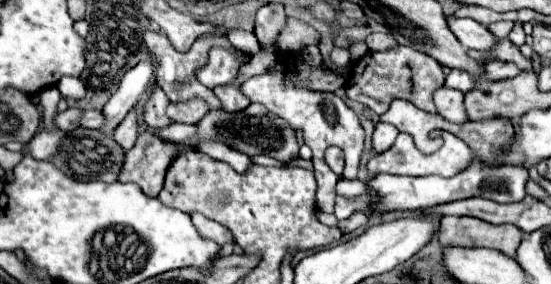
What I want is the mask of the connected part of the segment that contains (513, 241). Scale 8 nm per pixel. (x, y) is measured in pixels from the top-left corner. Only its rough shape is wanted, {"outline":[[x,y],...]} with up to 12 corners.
{"outline":[[444,216],[442,248],[494,248],[516,256],[522,230]]}

